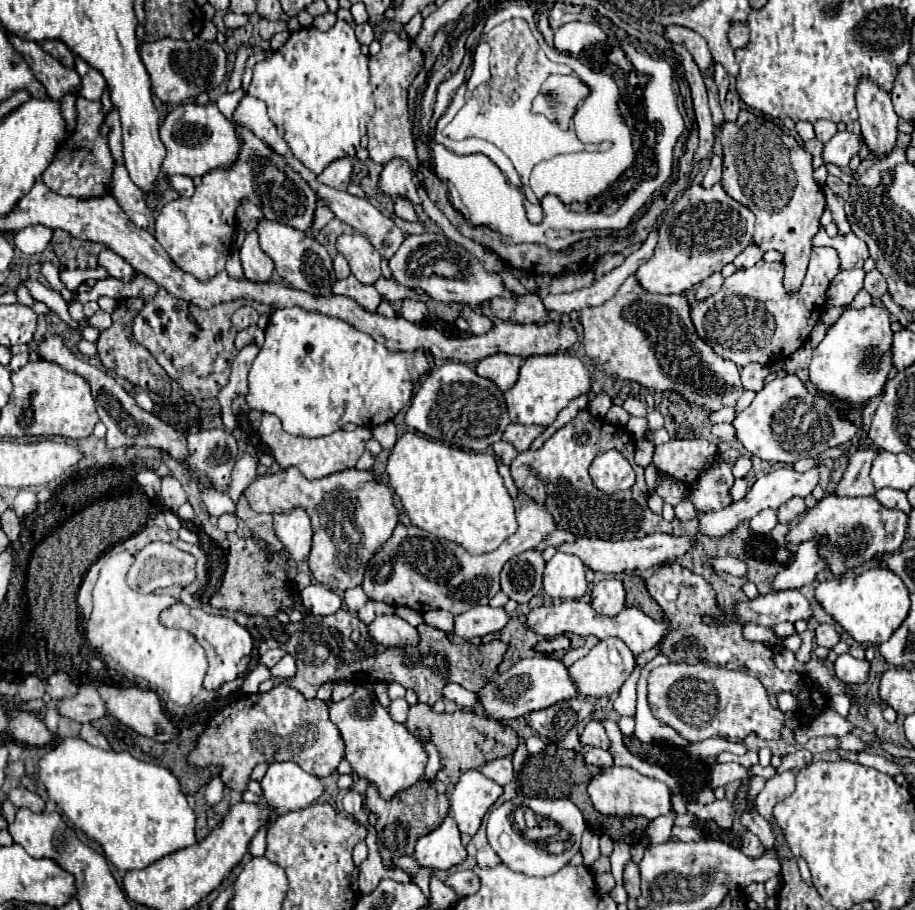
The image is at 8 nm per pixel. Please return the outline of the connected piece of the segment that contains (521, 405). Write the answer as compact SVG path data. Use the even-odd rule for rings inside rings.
M569 353L539 355L525 359L519 371L519 381L509 391L505 391L505 403L513 423L547 427L573 399L589 391L591 391L591 373L577 357Z

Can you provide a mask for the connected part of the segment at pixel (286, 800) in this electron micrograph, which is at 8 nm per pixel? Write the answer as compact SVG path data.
M283 761L283 763L273 763L269 765L265 777L261 779L261 789L263 789L263 801L267 803L267 807L271 807L271 813L269 817L265 819L265 823L261 825L261 829L255 833L253 841L251 841L251 855L257 857L257 855L263 855L265 853L265 847L267 847L267 841L265 841L265 835L267 835L267 827L277 819L281 817L283 813L289 813L289 811L299 811L299 809L305 809L307 805L313 805L321 795L323 795L323 785L317 777L305 773L299 765L295 765L293 761Z

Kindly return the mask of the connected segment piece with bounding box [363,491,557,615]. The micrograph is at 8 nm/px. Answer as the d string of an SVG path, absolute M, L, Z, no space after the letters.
M519 491L513 503L519 523L517 533L503 541L495 551L483 555L471 555L467 553L467 549L455 545L453 541L439 539L419 527L399 523L393 535L381 549L377 549L375 557L371 557L365 569L365 595L373 601L383 601L395 607L411 607L417 613L445 609L453 615L459 615L477 605L487 605L489 599L493 599L493 595L501 591L499 573L503 565L523 551L535 551L547 535L557 531L557 523L551 517L547 505L537 503L523 491Z

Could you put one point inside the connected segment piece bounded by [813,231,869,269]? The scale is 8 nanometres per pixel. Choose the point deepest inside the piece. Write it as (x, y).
(852, 251)

